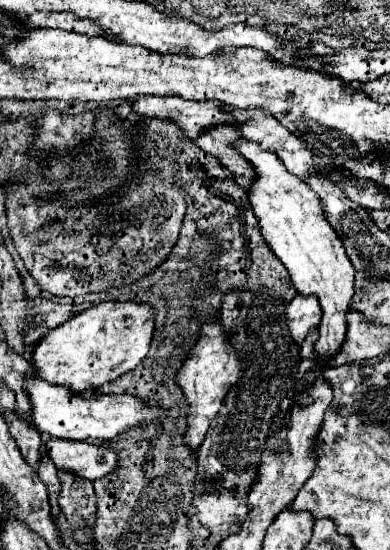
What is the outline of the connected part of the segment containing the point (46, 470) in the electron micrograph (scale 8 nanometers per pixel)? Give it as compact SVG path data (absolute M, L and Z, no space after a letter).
M42 455L40 461L40 471L38 477L44 481L44 485L48 487L48 497L50 497L50 507L52 507L52 517L58 519L60 515L60 507L58 507L58 495L60 495L60 479L58 479L58 469L52 465L52 461Z

